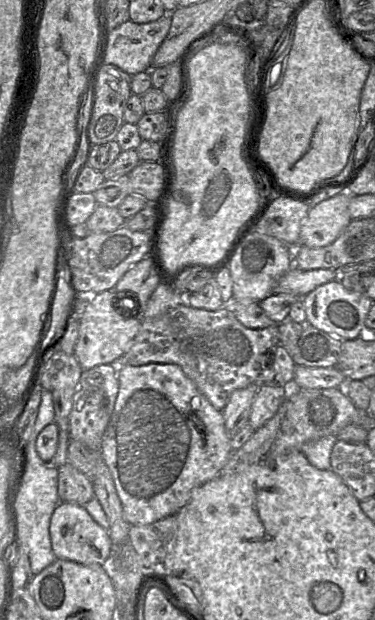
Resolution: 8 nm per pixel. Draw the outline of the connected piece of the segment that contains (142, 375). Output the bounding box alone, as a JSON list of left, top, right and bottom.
[100,365,233,525]

